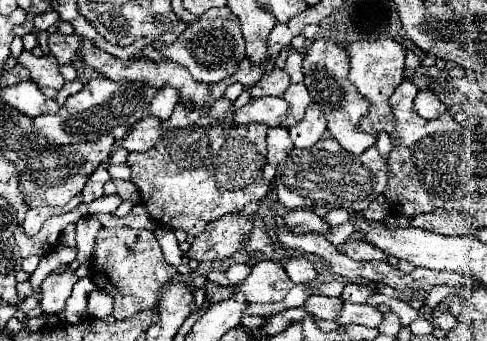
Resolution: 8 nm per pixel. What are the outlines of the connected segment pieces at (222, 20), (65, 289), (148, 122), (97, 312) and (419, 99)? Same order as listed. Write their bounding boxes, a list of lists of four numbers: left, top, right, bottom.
[[159,7,245,83],[41,271,79,313],[121,117,167,151],[89,289,113,319],[413,91,445,119]]

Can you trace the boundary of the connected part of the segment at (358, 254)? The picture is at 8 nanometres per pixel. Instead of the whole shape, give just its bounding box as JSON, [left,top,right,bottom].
[343,241,387,261]

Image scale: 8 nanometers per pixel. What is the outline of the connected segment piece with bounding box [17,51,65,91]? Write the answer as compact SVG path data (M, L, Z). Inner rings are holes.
M23 51L19 61L23 67L29 69L31 79L37 85L45 85L45 87L53 87L55 91L61 91L61 87L65 85L65 77L59 71L59 63L53 55L43 55L43 57L35 57L31 51Z

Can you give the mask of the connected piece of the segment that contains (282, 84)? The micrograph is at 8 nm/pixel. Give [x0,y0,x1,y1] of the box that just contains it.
[249,67,289,97]

